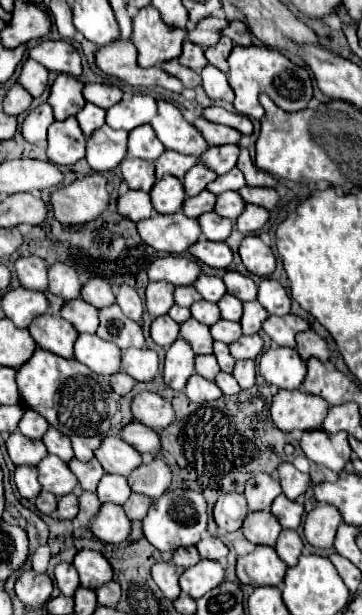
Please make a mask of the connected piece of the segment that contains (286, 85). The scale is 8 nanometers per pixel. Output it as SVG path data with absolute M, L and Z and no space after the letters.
M234 46L228 56L230 72L228 82L236 94L234 108L236 112L248 116L248 118L262 118L262 106L258 102L258 94L266 92L276 106L280 106L286 112L296 112L306 108L308 100L312 98L312 78L310 72L304 66L294 64L290 58L286 58L280 50L268 48L268 46Z

